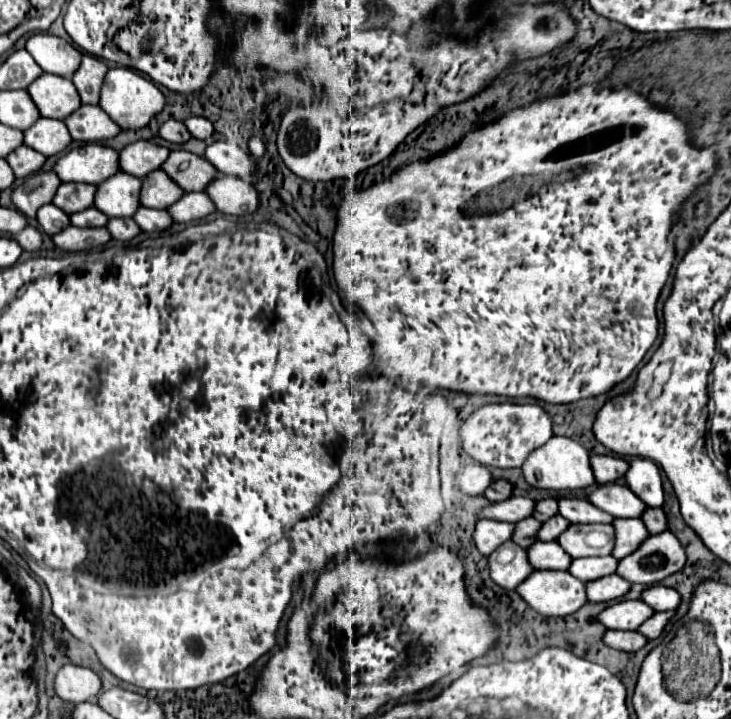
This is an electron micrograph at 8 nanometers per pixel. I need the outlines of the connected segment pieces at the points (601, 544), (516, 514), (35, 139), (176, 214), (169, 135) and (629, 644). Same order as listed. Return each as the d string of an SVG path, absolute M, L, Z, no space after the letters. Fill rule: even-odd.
M571 523L571 527L557 539L561 547L575 557L597 557L613 553L613 525L611 523Z
M509 497L507 501L493 503L481 511L483 519L497 519L497 521L509 521L517 523L521 519L527 519L535 511L535 501L529 497Z
M41 117L31 129L25 131L25 145L43 153L45 157L61 153L71 143L69 129L63 121Z
M187 193L183 199L179 199L175 205L167 209L177 223L191 223L205 219L207 215L215 213L213 203L209 201L207 193Z
M169 119L167 123L161 125L159 135L161 135L165 141L177 143L177 145L183 145L183 143L187 143L187 141L191 139L191 133L185 129L185 125L183 125L181 121L173 121L173 119Z
M607 631L605 643L619 651L639 651L649 643L649 639L637 631Z

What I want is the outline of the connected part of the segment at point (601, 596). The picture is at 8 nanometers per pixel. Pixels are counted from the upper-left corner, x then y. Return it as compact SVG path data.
M609 575L587 583L587 597L593 603L613 601L613 599L621 599L629 589L631 589L629 581L625 581L619 575Z

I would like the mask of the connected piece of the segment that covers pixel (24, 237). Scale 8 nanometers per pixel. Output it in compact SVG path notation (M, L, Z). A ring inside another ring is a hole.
M25 227L21 233L15 235L15 239L25 251L39 251L43 245L43 237L35 227Z

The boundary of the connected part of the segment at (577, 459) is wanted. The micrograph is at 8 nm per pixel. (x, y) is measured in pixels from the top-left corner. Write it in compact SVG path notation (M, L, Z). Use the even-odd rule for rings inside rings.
M551 437L543 447L535 449L525 465L521 467L525 481L539 489L565 491L565 489L583 489L595 483L595 475L589 463L589 451L573 439L567 437Z

